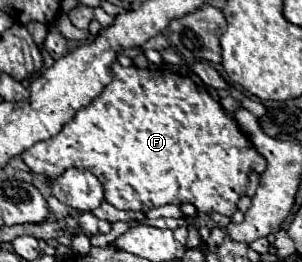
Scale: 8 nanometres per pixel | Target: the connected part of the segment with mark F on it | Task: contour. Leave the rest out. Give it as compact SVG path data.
M118 62L112 64L112 82L102 90L102 94L100 94L98 98L94 98L86 108L82 108L82 110L74 116L74 120L70 120L70 122L60 130L60 134L56 134L54 138L46 140L46 142L34 144L32 148L28 148L26 152L22 152L20 156L22 156L24 164L26 164L32 172L44 174L44 176L50 176L50 178L58 178L58 176L60 176L64 170L68 170L68 168L86 168L86 170L90 170L90 172L102 182L106 202L110 202L112 206L116 206L116 208L120 208L120 210L140 210L140 212L148 212L148 210L152 210L152 208L156 208L156 206L164 206L164 204L178 204L178 206L180 206L180 204L194 204L196 210L198 210L198 214L214 214L214 212L218 212L218 214L224 214L224 216L232 216L232 214L236 212L236 202L238 202L238 198L246 192L246 186L248 186L248 170L250 170L250 166L252 166L258 174L262 174L262 172L264 172L264 166L266 166L264 158L262 158L254 148L250 148L248 138L238 130L236 122L234 122L232 118L228 118L228 116L224 114L222 106L220 106L216 100L212 100L212 96L210 96L206 90L198 88L196 82L194 82L190 76L180 76L180 74L174 72L174 70L166 70L166 74L164 74L164 70L160 70L160 68L156 68L156 70L150 70L150 68L136 68L136 66L124 68L124 66L120 66Z

